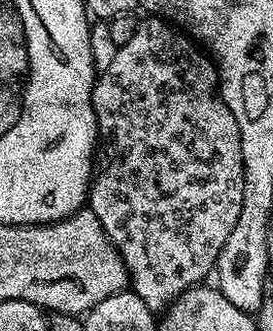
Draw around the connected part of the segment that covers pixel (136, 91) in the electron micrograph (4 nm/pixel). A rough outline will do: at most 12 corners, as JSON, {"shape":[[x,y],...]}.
{"shape":[[159,16],[92,88],[87,206],[153,313],[244,208],[215,62]]}

